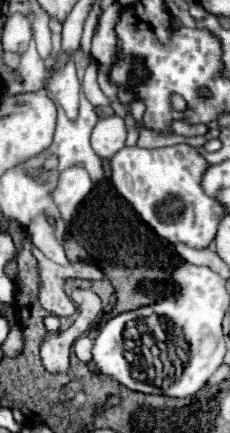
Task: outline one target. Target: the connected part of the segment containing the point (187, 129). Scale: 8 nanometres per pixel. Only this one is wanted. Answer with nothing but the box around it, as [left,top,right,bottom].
[171,120,207,136]

